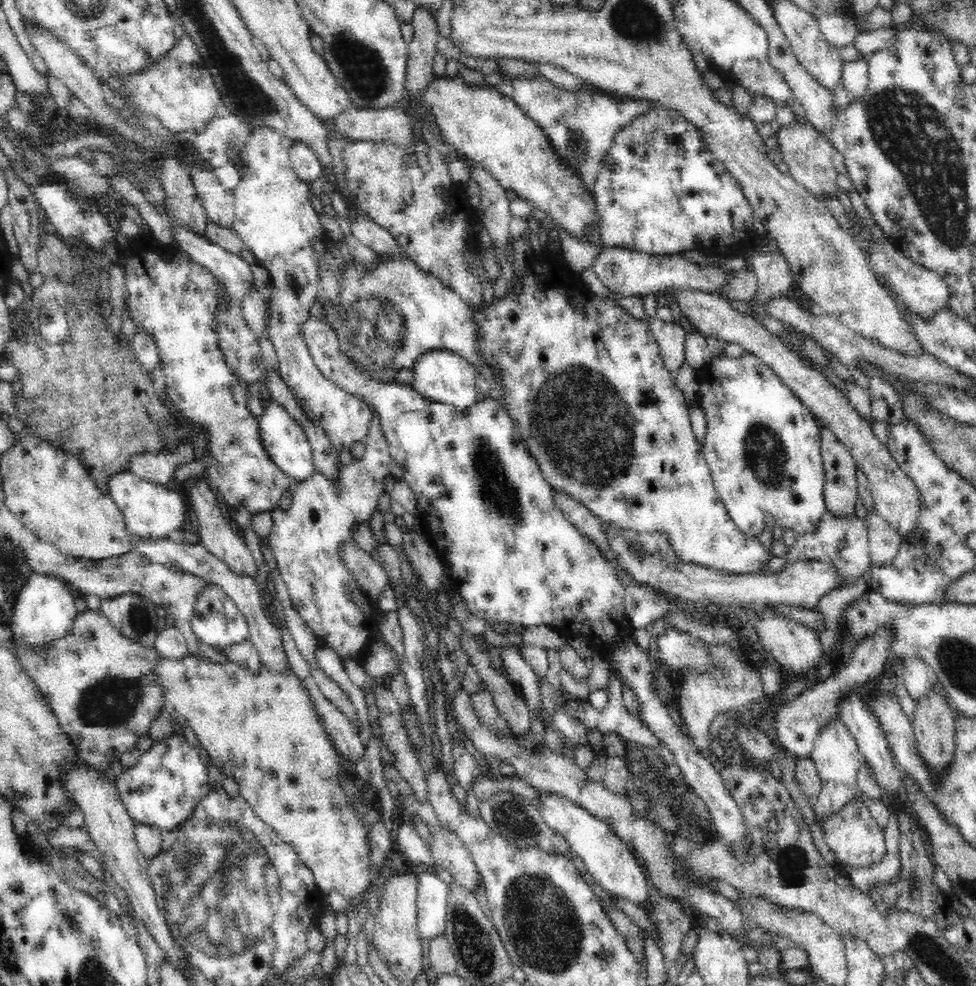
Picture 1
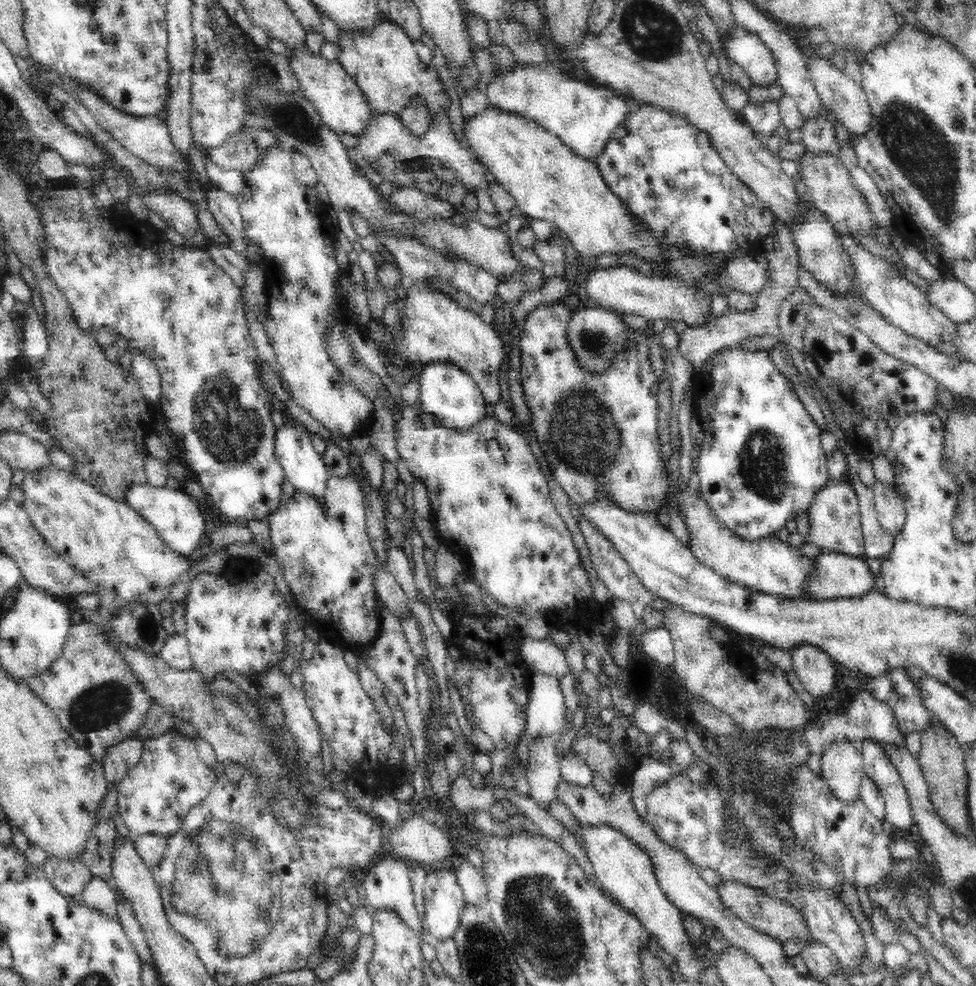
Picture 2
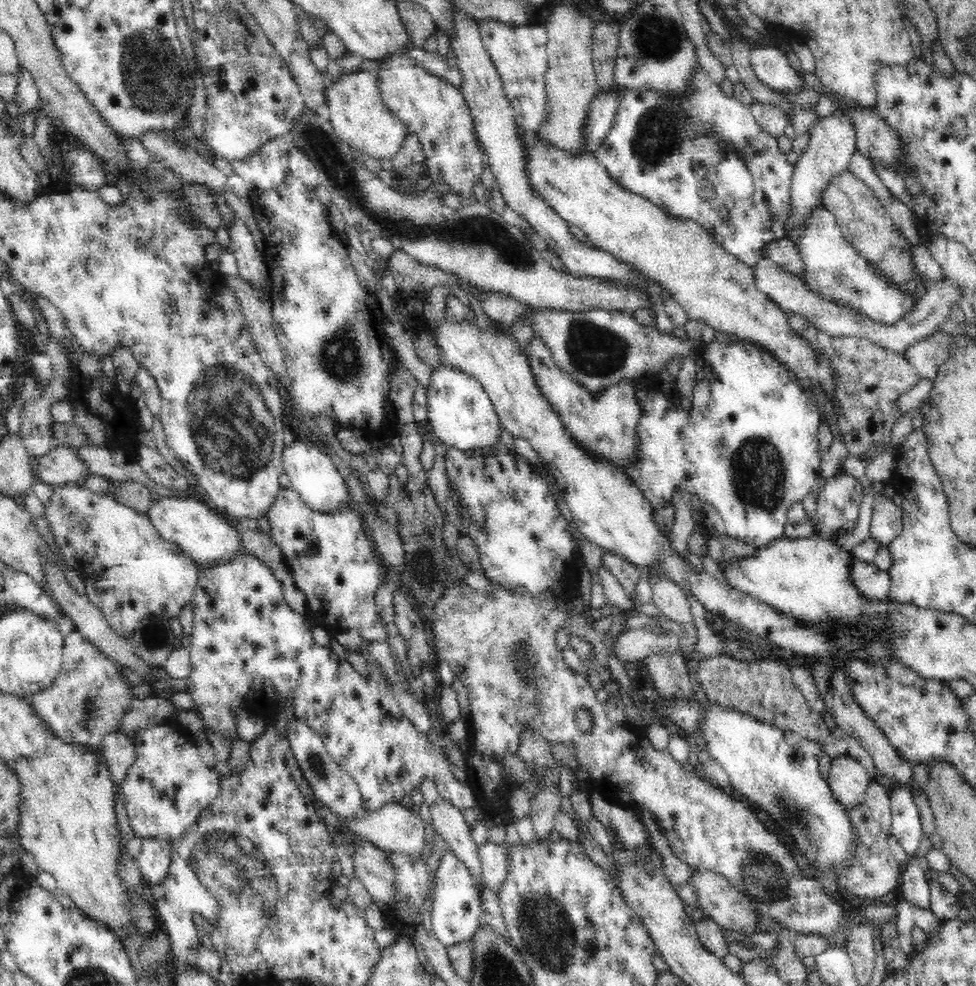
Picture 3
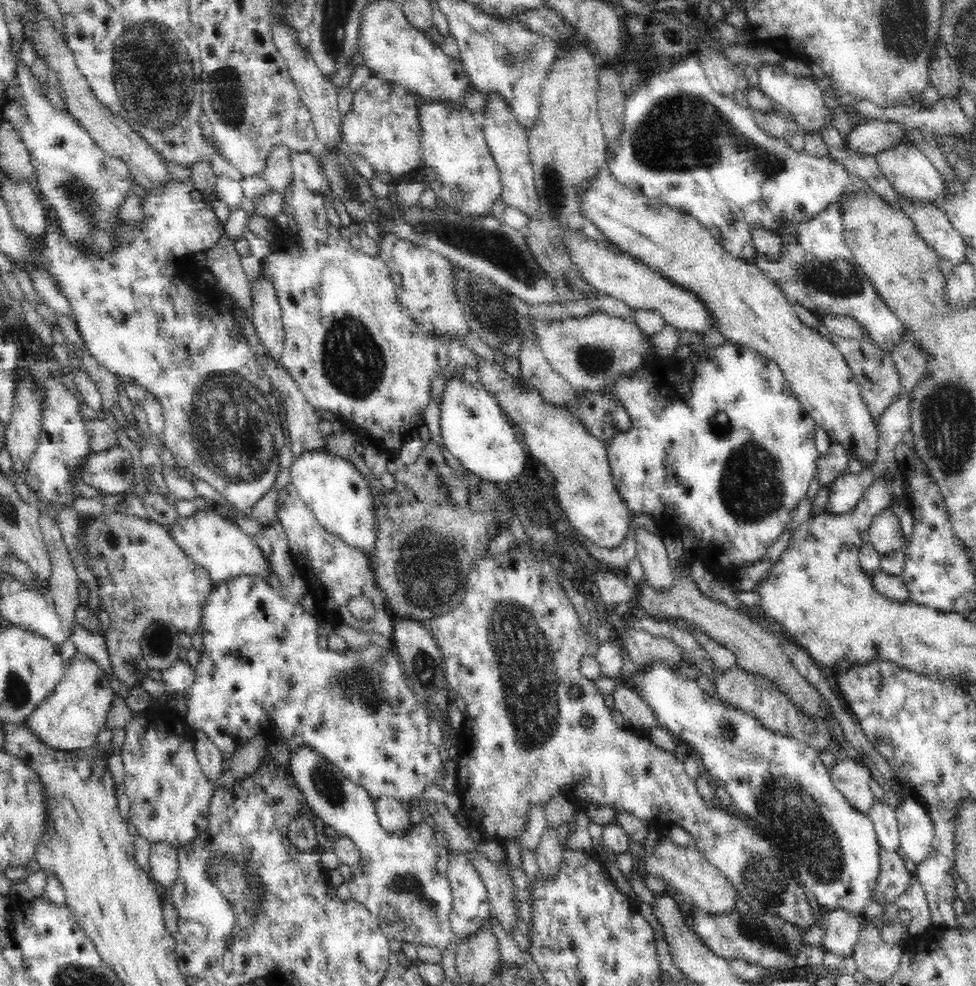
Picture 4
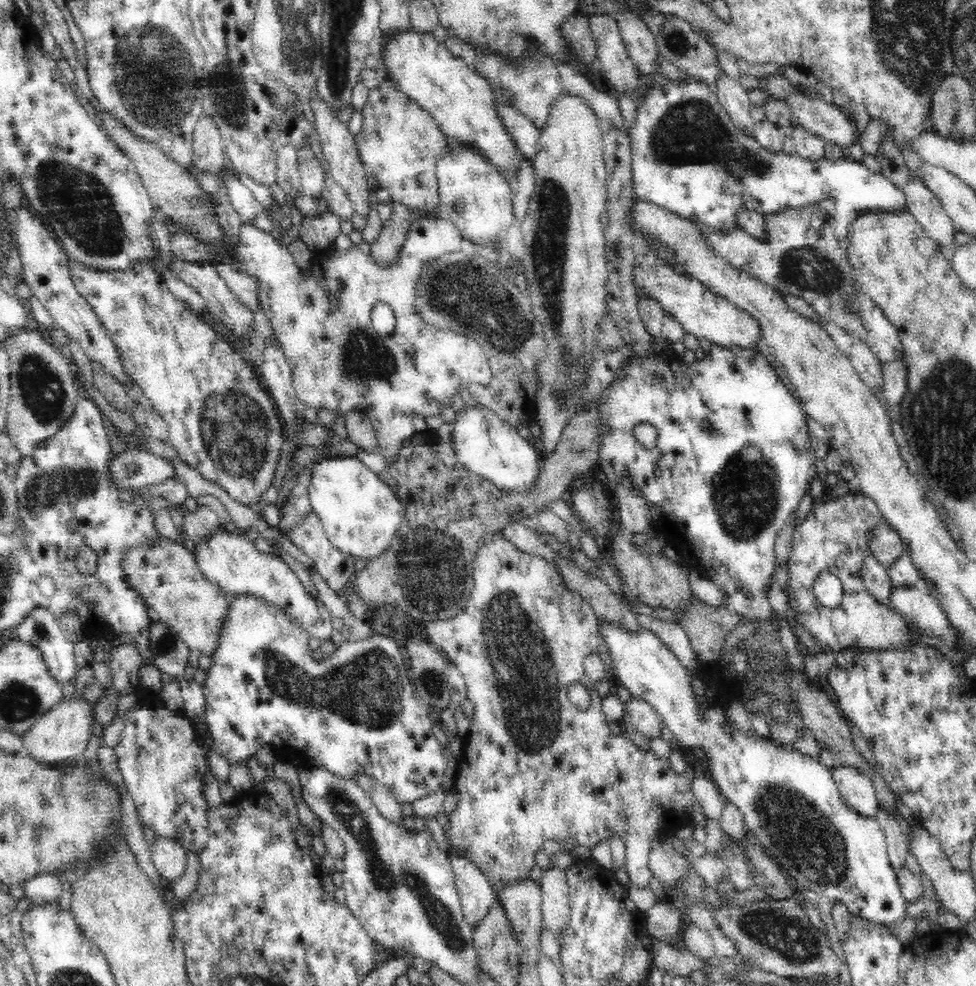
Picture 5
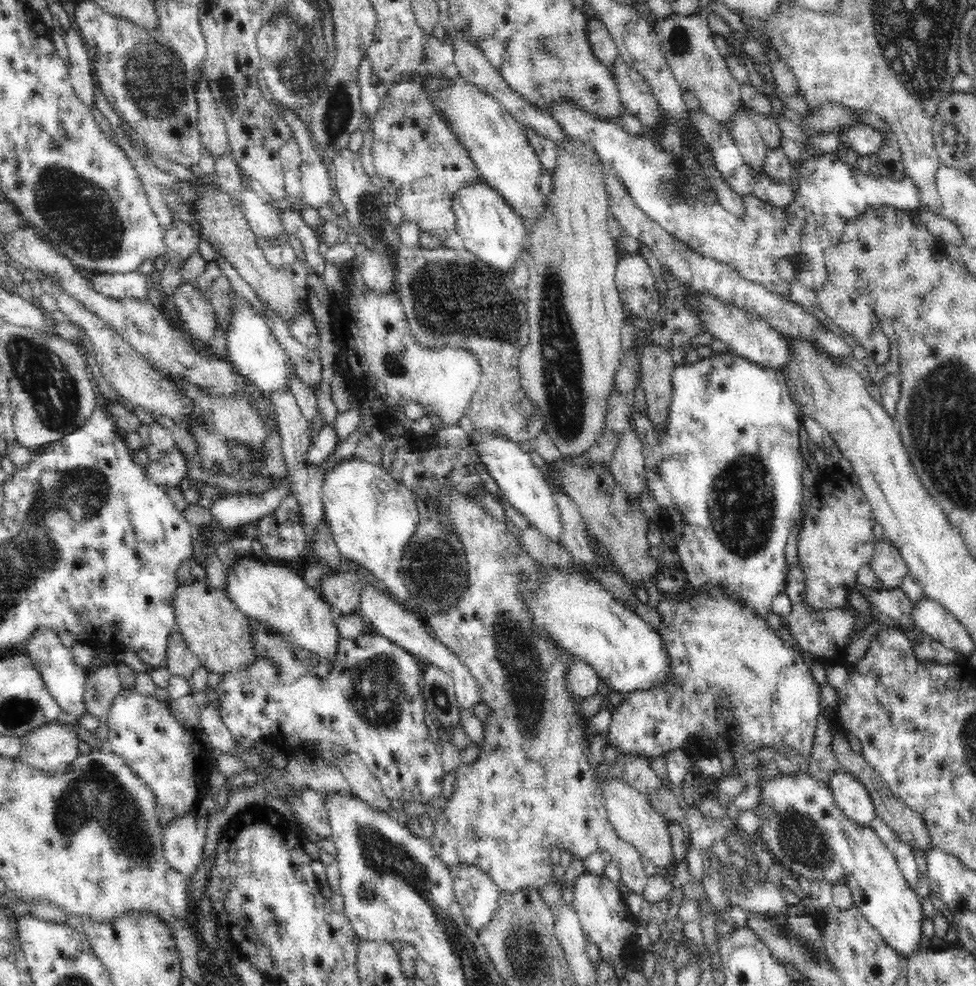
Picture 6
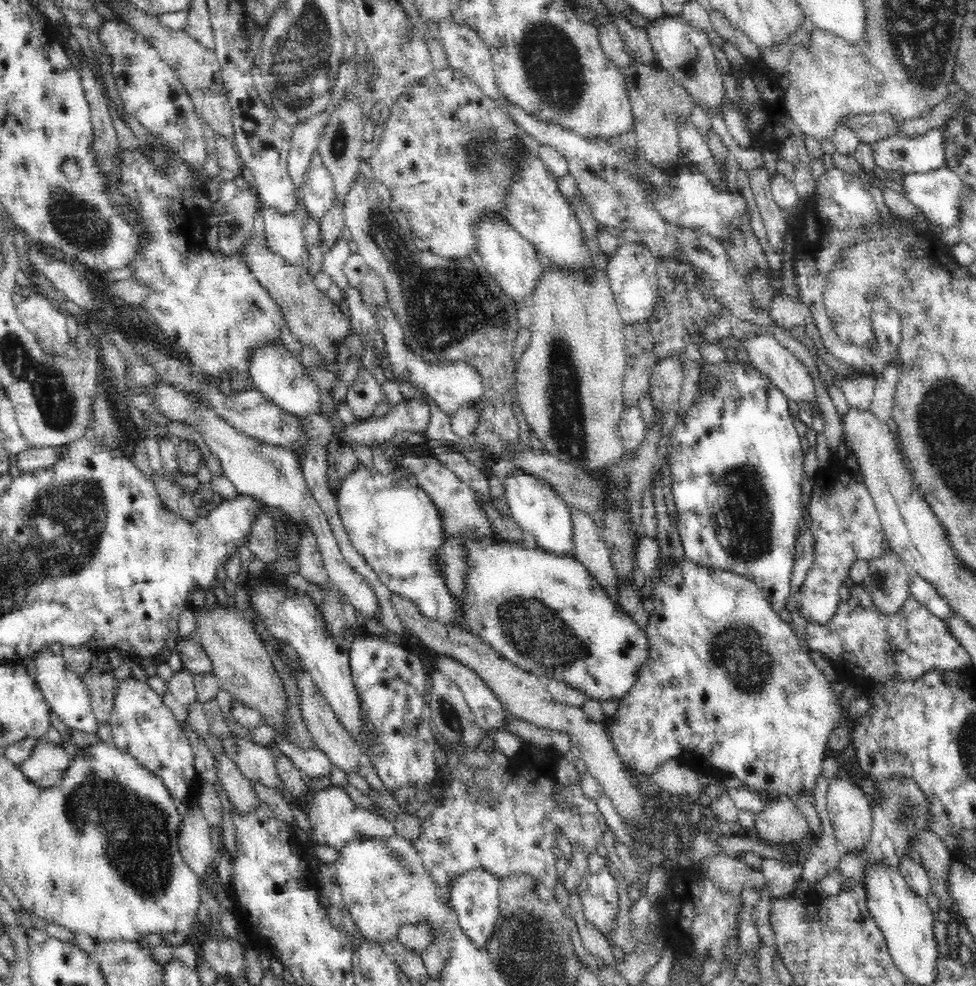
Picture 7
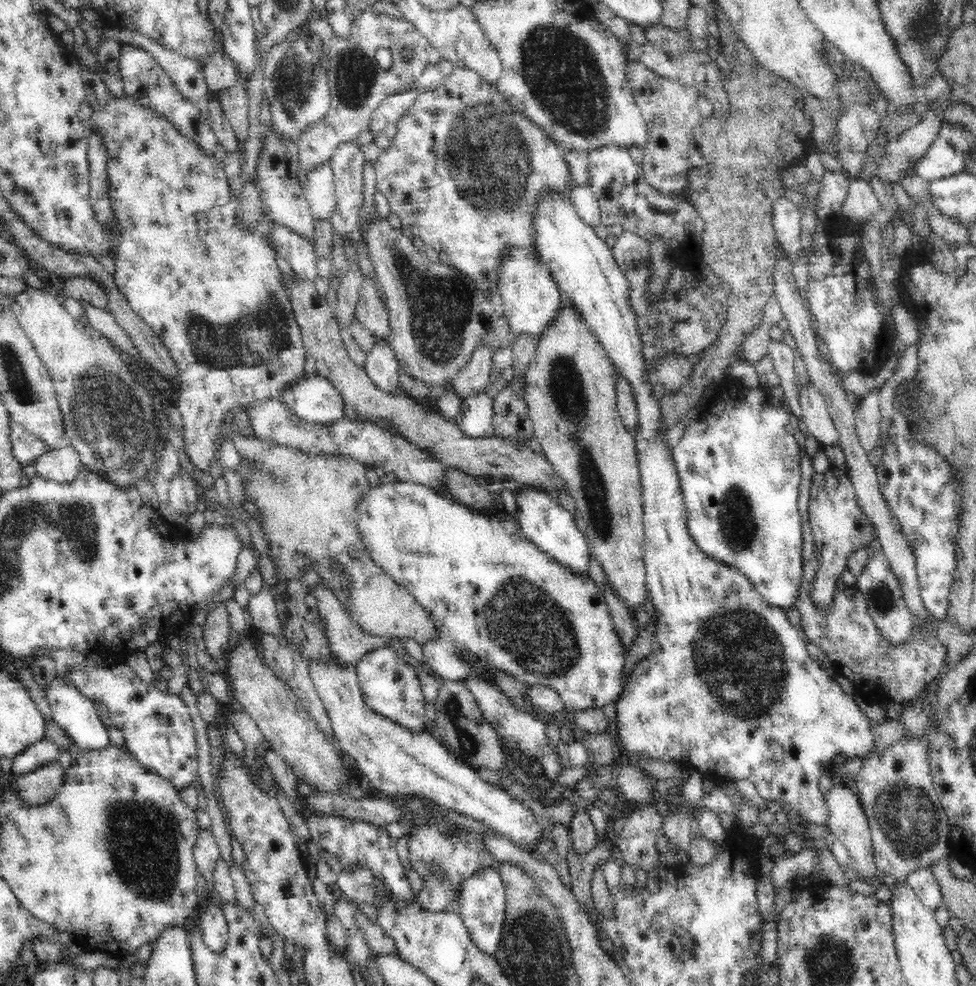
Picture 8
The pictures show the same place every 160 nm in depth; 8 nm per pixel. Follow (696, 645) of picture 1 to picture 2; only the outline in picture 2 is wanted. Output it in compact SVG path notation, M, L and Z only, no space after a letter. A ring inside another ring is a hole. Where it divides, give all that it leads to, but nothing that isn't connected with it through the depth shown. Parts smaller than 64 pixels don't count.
M666 627L644 630L638 636L638 642L640 650L658 664L670 666L675 661L673 639Z

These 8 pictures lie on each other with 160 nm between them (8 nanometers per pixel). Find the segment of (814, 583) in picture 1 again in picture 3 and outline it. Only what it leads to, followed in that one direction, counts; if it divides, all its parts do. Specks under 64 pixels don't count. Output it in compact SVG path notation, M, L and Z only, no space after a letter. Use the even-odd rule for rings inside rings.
M854 558L853 579L858 591L870 599L887 600L892 588L888 571L880 570L873 562L866 564Z

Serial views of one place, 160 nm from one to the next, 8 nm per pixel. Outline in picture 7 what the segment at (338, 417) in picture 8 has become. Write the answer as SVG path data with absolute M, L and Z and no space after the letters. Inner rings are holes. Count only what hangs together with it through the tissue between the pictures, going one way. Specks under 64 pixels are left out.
M278 346L269 348L260 348L257 352L254 352L255 356L251 359L251 376L250 379L253 381L256 389L271 402L274 402L282 411L288 414L296 415L302 418L302 416L314 416L317 414L320 416L324 410L322 410L322 390L320 386L312 379L307 376L306 368L302 361L294 357L293 354L286 349L286 347Z

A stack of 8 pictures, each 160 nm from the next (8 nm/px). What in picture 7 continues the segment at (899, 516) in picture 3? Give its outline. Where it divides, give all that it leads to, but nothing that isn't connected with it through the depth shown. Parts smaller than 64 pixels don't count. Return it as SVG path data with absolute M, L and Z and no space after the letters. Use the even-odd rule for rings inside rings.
M891 549L869 560L869 569L862 585L872 599L875 610L884 616L896 616L905 608L911 596L911 575L901 558Z

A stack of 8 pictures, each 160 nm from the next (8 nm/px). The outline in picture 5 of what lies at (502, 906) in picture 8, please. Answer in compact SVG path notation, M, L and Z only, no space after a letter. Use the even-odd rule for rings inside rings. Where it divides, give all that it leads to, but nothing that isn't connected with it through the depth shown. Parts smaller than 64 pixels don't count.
M450 854L450 860L461 910L468 924L477 927L485 920L490 908L499 901L497 893L470 859Z

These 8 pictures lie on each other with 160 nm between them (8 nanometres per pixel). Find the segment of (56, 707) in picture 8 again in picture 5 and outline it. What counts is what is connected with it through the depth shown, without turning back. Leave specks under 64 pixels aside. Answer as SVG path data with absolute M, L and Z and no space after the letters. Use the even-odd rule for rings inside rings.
M36 608L16 630L19 637L18 641L26 642L41 652L47 671L60 686L76 686L76 676L78 676L80 668L74 660L74 646L66 641L59 620L54 618L53 614L50 614L45 608Z

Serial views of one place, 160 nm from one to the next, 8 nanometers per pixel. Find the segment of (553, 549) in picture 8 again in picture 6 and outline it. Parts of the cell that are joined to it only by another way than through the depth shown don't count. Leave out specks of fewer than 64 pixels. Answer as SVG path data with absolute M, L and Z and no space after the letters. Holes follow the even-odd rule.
M474 431L470 434L470 442L471 449L477 452L480 462L486 466L488 474L494 478L502 496L510 503L510 506L515 508L520 516L524 516L528 524L544 538L550 540L551 543L560 544L562 518L556 500L557 496L552 492L542 471L532 463L530 454L522 451L519 444L492 437L492 435L482 437Z

